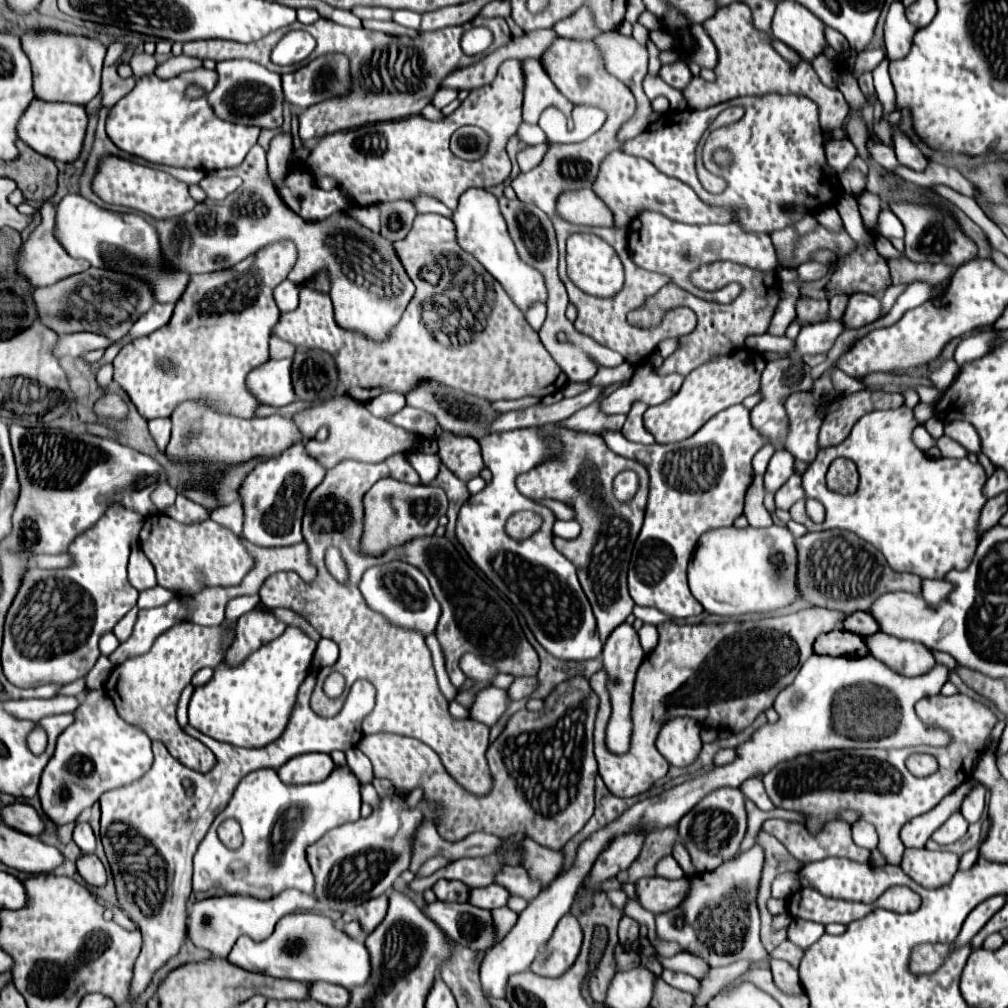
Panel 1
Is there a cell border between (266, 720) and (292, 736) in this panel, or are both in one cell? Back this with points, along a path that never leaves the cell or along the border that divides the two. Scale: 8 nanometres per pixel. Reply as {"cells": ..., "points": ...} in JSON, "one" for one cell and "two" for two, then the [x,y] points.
{"cells":"two","points":[[215,739],[242,748],[259,748],[265,747],[269,743],[274,743],[281,737],[289,724],[290,716],[297,704],[300,686],[305,680]]}

